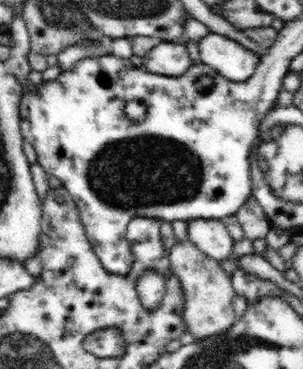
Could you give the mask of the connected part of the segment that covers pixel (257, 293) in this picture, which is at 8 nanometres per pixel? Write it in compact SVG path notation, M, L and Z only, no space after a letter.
M243 269L233 271L231 275L232 286L236 293L244 297L247 304L257 304L259 299L265 297L283 298L285 293L273 281L265 281L255 277L253 273L246 273Z

